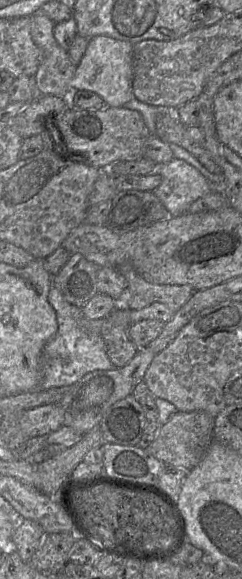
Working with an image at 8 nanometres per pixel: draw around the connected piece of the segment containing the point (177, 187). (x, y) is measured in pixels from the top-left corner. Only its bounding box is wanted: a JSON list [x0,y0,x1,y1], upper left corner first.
[152,159,214,216]

